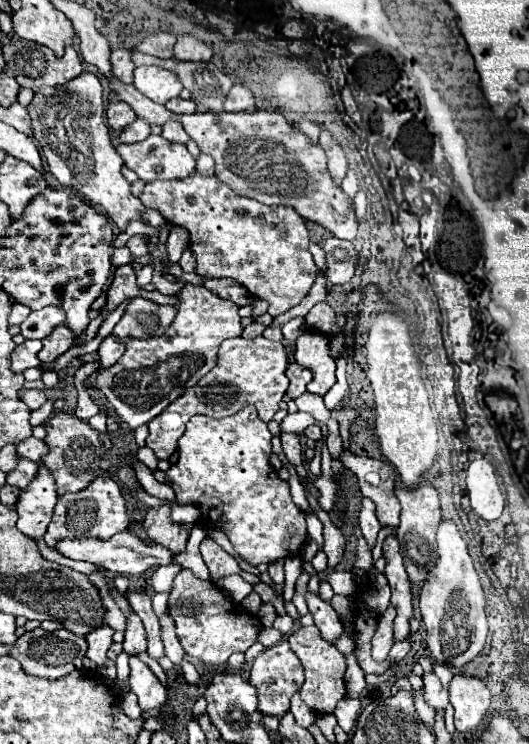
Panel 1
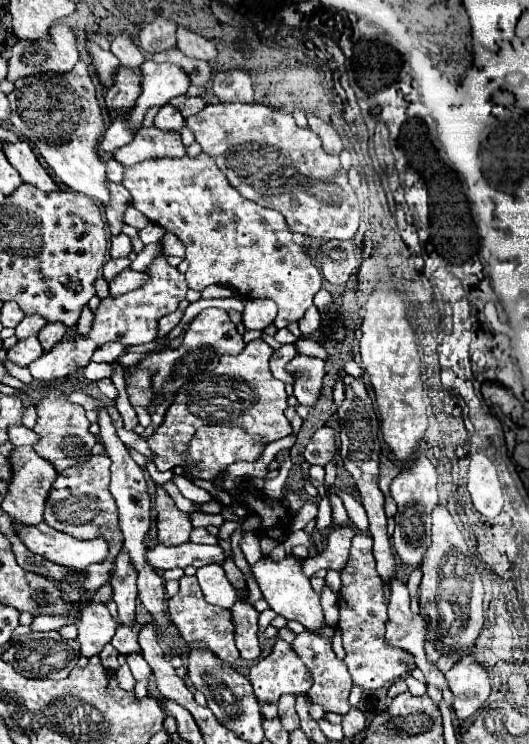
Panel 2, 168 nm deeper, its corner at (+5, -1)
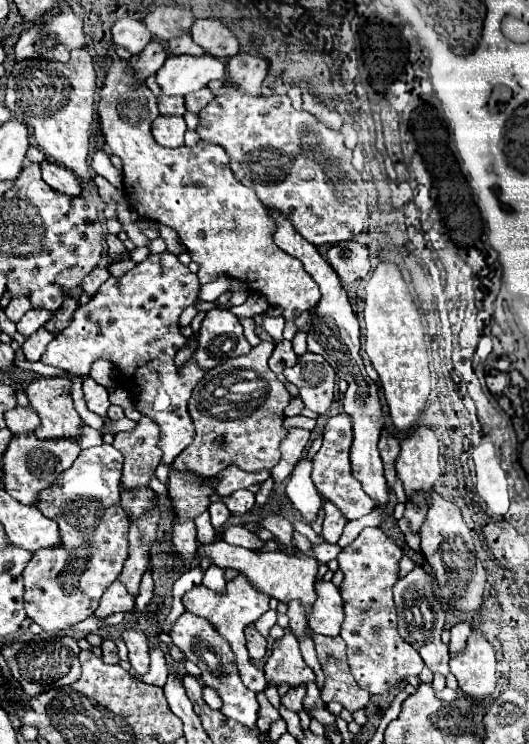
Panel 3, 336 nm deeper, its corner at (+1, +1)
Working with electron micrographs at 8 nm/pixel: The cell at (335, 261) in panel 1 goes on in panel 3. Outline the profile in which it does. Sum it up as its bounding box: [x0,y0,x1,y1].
[327,241,371,283]

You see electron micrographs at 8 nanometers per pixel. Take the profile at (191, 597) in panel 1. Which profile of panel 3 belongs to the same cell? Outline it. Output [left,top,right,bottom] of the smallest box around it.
[183,573,269,693]

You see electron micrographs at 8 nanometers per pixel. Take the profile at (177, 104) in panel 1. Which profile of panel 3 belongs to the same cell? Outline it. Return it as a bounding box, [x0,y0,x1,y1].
[185,89,215,113]

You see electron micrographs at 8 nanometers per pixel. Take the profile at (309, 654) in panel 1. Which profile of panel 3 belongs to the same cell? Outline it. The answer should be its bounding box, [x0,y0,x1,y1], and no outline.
[313,635,369,713]

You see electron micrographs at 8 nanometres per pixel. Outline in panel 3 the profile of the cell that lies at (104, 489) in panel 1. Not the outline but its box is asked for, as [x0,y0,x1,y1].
[23,445,129,631]

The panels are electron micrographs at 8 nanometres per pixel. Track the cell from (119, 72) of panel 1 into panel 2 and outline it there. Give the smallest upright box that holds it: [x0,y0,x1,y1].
[111,35,145,69]

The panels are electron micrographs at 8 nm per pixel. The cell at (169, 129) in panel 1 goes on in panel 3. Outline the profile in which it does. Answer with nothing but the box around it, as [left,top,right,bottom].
[159,95,185,115]

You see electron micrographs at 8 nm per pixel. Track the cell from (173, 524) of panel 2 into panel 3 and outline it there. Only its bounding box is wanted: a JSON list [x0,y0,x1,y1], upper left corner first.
[169,469,219,521]

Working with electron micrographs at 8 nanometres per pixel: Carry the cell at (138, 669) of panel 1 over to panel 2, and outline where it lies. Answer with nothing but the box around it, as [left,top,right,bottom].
[127,653,151,681]

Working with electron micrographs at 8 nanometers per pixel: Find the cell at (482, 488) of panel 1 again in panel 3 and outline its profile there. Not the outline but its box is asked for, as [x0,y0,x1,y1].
[473,441,509,515]

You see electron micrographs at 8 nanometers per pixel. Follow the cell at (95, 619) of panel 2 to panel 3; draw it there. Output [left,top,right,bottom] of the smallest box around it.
[95,579,135,617]

